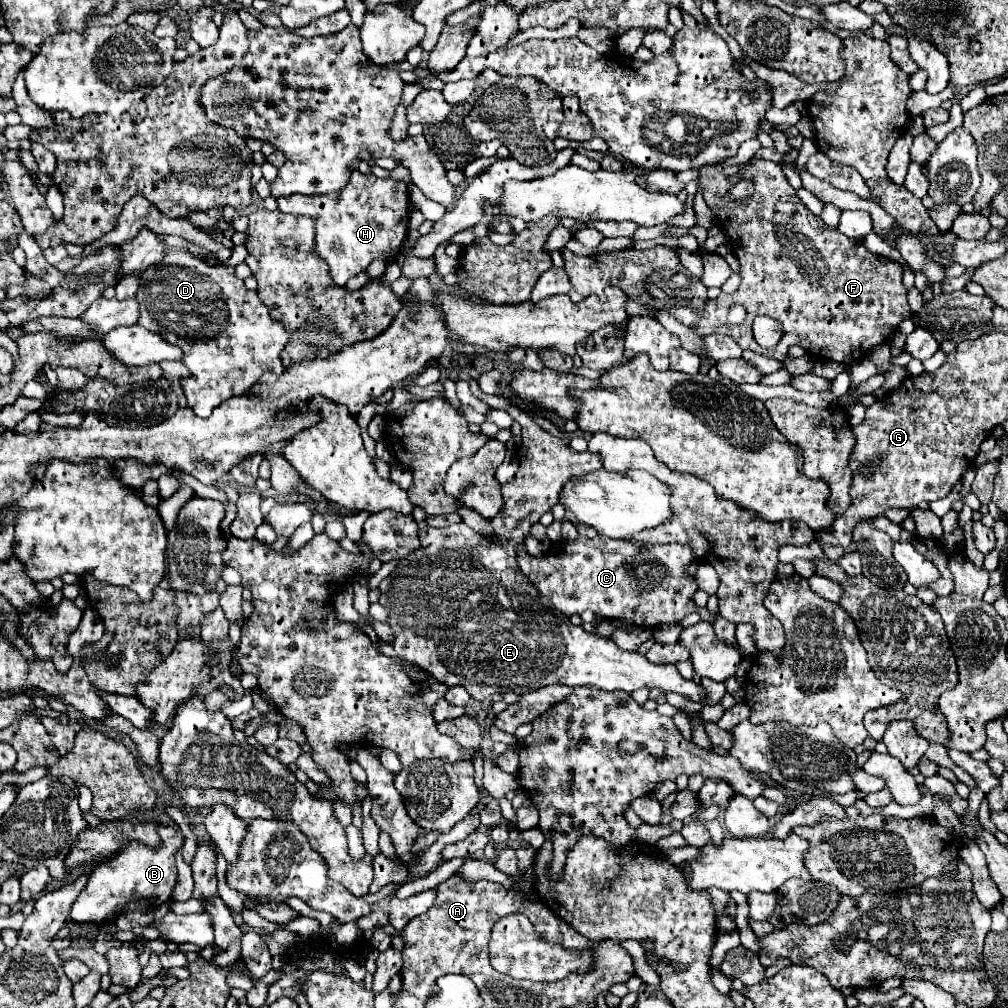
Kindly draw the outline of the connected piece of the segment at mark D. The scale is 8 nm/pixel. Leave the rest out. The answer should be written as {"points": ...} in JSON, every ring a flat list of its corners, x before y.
{"points":[[169,250,159,264,151,264,151,268,141,274,135,300,141,312,137,324,159,332,163,340,181,348,183,364,191,372,191,376,183,378,181,386,185,390,189,408,201,418,207,418,215,406,223,404,231,396,247,394,247,390,259,382,263,372,281,372,279,354,283,344,287,344,289,334,283,324,271,320,269,308,257,298,257,292,245,288,243,280,235,276,233,266,209,266,205,260,193,256,187,250]]}

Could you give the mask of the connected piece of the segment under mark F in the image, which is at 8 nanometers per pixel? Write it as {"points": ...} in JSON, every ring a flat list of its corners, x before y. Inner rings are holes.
{"points":[[753,158,745,164,741,164,737,176,743,182,751,182,755,192,745,200,733,200,729,196,729,190,733,188,733,182,725,174,723,164,707,166,699,170,697,186,703,192,703,198,713,214,719,216,725,228,725,234,729,242,735,242,735,256,741,262,741,284,737,292,733,294,721,294,715,300,707,300,703,316,699,318,699,324,691,328,697,336,707,334,727,334,731,336,741,348,749,348,756,353,765,355,769,350,762,348,755,340,751,324,755,316,769,316,783,324,783,336,776,347,772,348,770,355,780,360,780,355,787,355,793,345,802,346,806,354,816,360,841,362,841,364,853,364,867,356,867,352,883,342,887,342,895,330,897,324,911,316,911,308,907,304,907,290,903,286,903,268,899,262,869,252,861,240,851,240,849,236,843,236,837,228,825,226,825,222,815,216,795,194,793,186,787,182,781,166,771,160,759,160],[733,304,741,304,747,310,747,318,741,324,731,324,727,320,729,308]]}

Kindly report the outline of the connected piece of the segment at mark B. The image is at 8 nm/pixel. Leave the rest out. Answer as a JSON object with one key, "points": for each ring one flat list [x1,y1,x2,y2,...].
{"points":[[159,826,159,838,163,844,151,852,151,848,143,848,143,844,127,844,115,860,107,860,107,864,97,864,91,870,87,888,79,894,79,900,71,906,71,920,81,922,103,922,107,918,119,918,133,910,151,912,157,906,171,900,175,882,177,882,177,866,175,852,183,846,181,832,171,826]]}

